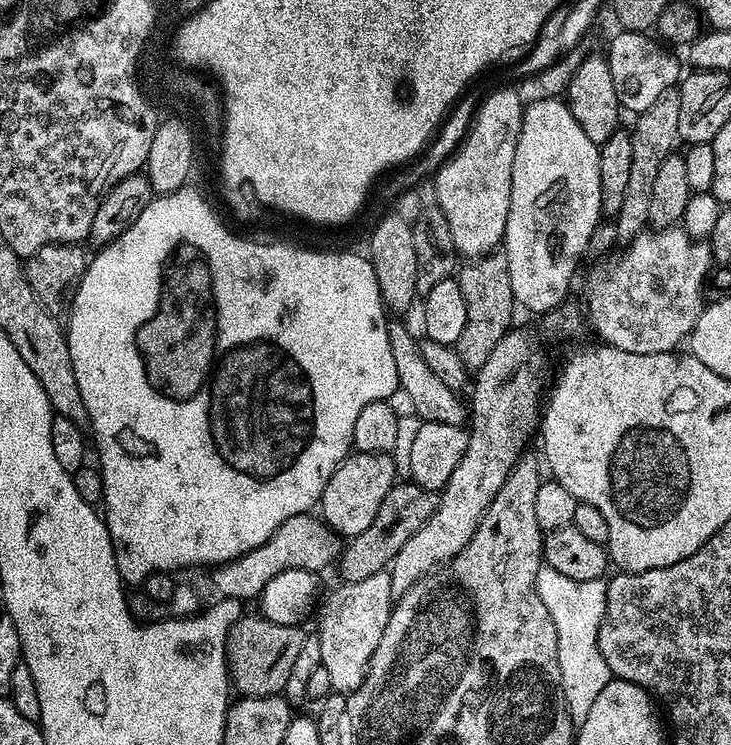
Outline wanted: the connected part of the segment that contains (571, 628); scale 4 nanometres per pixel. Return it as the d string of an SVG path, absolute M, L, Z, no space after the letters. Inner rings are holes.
M541 566L536 575L536 593L542 602L546 602L546 610L550 610L550 618L554 618L554 630L558 630L560 681L568 713L576 726L586 722L586 714L590 714L598 694L602 694L608 681L613 679L606 658L602 658L602 650L598 650L598 634L606 614L607 589L607 579L578 582L547 566Z

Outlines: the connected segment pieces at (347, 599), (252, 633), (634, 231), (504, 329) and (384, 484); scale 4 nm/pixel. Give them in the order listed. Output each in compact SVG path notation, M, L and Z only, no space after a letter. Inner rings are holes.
M387 571L370 574L358 582L341 583L328 596L328 601L318 608L320 625L314 628L314 635L322 646L321 668L330 674L330 682L337 693L356 691L368 672L374 650L378 650L378 641L382 630L394 607L392 578Z
M244 614L238 622L232 624L228 632L228 641L224 643L224 655L228 662L228 674L233 689L240 691L241 697L245 696L279 696L283 693L286 682L290 682L290 673L294 671L294 661L302 650L302 642L306 635L303 627L294 625L282 626L268 621L260 614L249 616Z
M676 88L666 90L666 94L655 97L652 104L636 120L636 125L630 128L634 151L632 152L630 183L626 189L626 199L622 202L622 210L615 217L614 223L621 241L633 240L640 232L645 231L648 215L654 211L654 181L658 178L658 166L664 164L667 156L673 155L675 144L678 144L678 98Z
M493 250L488 255L465 264L468 265L459 269L458 279L462 294L466 298L466 330L462 330L462 338L458 338L454 347L456 353L464 359L464 365L469 370L475 370L482 366L482 362L486 362L486 358L490 358L494 346L498 346L503 336L513 327L514 301L508 260L503 251Z
M353 451L344 457L334 474L330 474L330 482L326 482L326 490L322 490L320 495L318 512L333 532L351 538L362 534L362 530L367 530L370 522L374 522L374 514L378 514L386 494L392 492L392 486L398 480L392 459L387 452Z

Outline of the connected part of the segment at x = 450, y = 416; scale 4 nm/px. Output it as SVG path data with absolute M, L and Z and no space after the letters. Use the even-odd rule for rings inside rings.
M392 318L388 321L392 368L398 370L399 391L404 392L409 406L420 415L421 421L446 422L450 426L463 425L469 419L470 412L465 401L464 404L460 401L461 393L457 389L446 386L446 382L442 382L442 378L438 378L438 374L434 374L434 370L430 370L430 366L426 366L420 353L417 337L412 337L408 333L407 326L400 320L403 319Z

